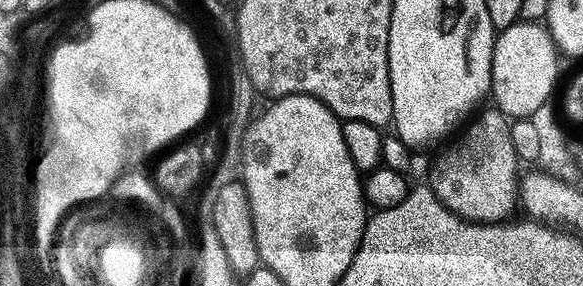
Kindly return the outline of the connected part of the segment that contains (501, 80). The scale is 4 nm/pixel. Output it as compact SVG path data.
M520 20L498 31L491 65L490 97L495 98L494 105L511 120L535 116L555 90L555 81L559 78L559 61L559 49L546 25Z

